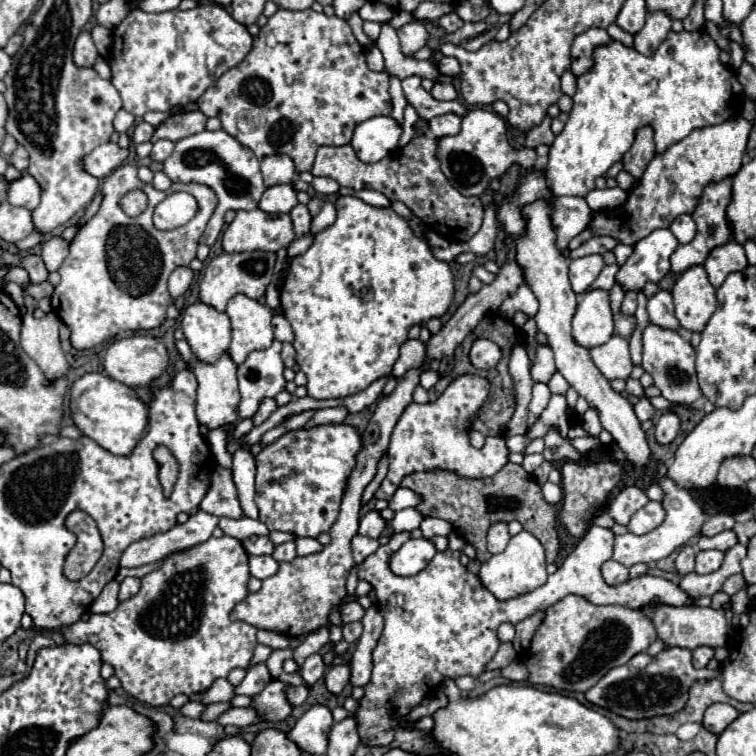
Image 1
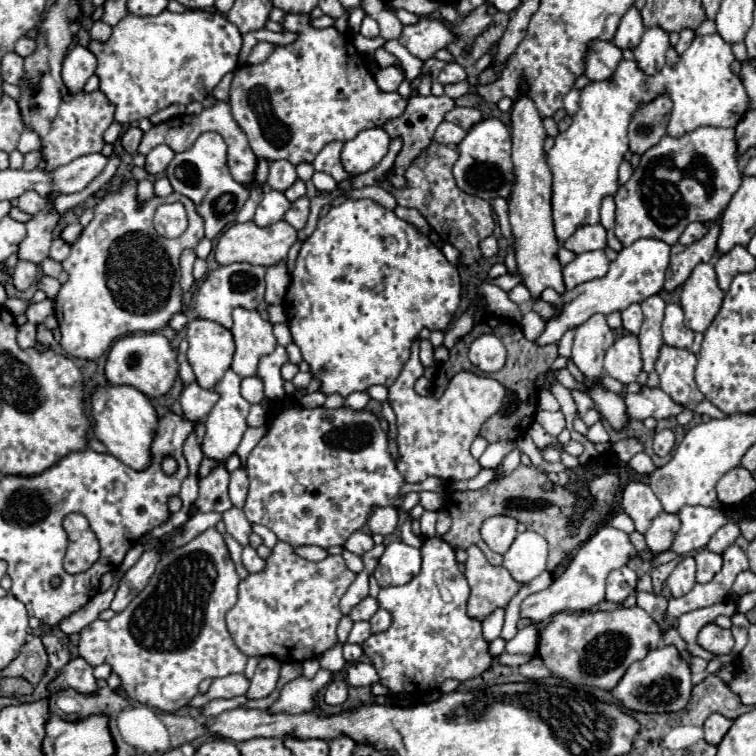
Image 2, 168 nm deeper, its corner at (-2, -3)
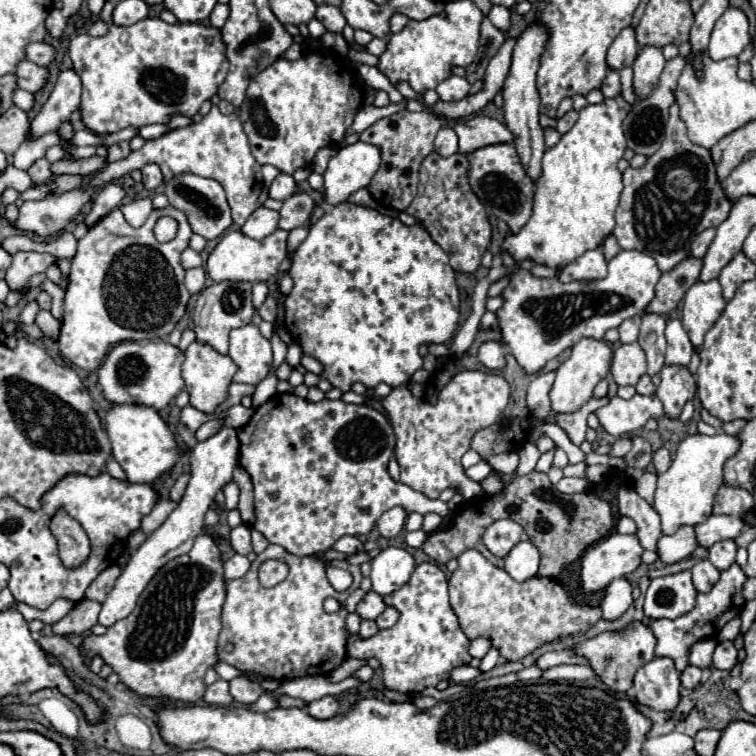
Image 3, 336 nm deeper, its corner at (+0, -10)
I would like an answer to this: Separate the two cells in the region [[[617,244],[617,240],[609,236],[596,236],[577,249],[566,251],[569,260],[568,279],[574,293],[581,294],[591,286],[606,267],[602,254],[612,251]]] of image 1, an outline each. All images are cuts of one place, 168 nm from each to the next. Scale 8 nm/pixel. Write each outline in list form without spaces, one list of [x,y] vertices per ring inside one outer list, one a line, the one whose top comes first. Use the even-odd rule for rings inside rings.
[[[609,236],[591,237],[584,245],[580,245],[577,249],[566,251],[568,260],[573,260],[586,255],[605,254],[606,251],[612,251],[618,244],[617,240],[613,240]]]
[[[602,254],[586,255],[569,260],[568,279],[574,293],[581,294],[587,290],[604,267],[606,267],[606,263]]]

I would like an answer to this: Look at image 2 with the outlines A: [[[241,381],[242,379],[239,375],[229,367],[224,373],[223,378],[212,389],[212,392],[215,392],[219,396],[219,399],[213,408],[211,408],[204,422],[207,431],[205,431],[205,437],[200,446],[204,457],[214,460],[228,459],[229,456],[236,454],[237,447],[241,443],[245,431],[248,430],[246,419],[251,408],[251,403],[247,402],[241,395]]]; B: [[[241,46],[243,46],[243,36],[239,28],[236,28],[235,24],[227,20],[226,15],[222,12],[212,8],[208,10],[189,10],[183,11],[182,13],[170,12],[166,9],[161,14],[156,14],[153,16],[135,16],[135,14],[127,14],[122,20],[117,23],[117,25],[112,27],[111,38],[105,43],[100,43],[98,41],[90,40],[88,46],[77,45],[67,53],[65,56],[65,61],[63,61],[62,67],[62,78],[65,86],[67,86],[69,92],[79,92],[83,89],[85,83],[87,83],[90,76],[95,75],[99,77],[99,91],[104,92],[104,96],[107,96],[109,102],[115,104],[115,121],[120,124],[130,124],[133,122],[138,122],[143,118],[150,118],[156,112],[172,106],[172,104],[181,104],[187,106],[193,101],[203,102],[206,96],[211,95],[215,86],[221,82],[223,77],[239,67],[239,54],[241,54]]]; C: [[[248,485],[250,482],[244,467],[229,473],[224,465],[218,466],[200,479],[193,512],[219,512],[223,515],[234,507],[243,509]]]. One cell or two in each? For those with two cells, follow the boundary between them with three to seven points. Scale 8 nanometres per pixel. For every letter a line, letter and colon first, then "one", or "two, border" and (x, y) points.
A: one
B: two, border (88, 46), (96, 60), (95, 73)
C: two, border (230, 473), (227, 489), (228, 497), (233, 507)

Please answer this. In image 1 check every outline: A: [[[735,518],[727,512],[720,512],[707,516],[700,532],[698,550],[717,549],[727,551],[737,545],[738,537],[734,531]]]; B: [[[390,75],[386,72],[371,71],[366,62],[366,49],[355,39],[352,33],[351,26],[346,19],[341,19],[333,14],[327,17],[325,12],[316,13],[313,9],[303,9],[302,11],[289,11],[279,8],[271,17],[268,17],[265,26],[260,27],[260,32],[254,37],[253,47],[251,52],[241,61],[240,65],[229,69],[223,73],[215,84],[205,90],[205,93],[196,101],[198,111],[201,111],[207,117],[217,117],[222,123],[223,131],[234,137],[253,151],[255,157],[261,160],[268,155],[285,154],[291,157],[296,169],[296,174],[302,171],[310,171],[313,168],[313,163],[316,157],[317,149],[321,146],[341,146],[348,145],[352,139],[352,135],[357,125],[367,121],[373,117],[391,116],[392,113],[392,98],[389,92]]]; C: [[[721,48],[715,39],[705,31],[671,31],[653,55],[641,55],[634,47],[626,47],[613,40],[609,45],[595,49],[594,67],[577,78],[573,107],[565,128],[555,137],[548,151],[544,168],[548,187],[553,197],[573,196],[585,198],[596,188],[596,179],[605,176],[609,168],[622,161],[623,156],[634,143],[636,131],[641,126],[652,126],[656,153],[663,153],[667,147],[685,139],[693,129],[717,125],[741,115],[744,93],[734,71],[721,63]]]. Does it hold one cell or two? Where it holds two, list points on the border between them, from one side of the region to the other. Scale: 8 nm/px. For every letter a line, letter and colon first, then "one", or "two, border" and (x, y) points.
A: two, border (733, 530), (727, 529), (712, 536), (701, 536)
B: one
C: one

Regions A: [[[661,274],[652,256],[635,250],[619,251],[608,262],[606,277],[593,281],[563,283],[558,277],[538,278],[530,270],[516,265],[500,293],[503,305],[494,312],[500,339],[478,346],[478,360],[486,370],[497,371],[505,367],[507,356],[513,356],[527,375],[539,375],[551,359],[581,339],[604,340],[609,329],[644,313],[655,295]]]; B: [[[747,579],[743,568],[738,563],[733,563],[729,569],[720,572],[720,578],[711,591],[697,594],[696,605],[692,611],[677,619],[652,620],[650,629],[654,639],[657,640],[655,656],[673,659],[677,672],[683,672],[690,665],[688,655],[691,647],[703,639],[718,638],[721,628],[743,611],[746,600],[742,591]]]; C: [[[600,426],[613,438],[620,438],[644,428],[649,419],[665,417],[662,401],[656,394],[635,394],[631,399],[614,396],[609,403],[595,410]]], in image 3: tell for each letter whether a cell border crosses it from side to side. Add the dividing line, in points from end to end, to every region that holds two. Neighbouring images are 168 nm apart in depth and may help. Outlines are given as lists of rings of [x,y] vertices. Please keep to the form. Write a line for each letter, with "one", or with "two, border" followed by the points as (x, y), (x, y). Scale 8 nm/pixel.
A: one
B: one
C: one

